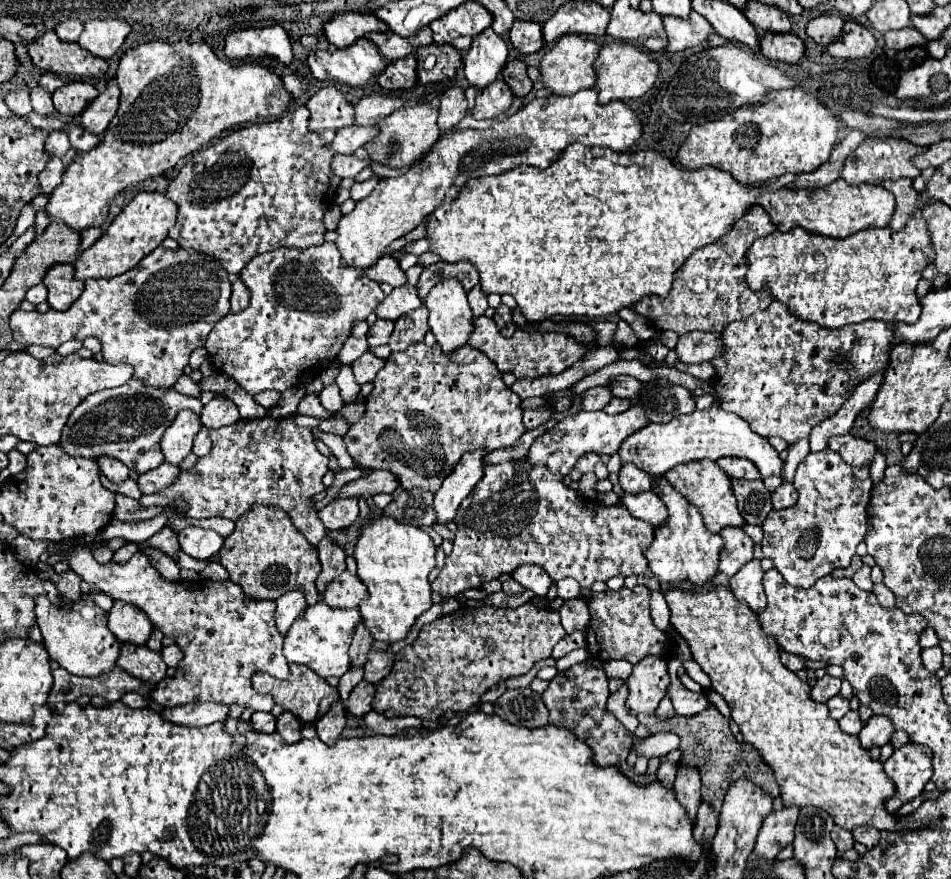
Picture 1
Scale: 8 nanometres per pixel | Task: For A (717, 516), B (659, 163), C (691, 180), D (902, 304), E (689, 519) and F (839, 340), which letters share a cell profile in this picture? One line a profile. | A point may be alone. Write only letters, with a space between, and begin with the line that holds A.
A
B C
D
E
F

